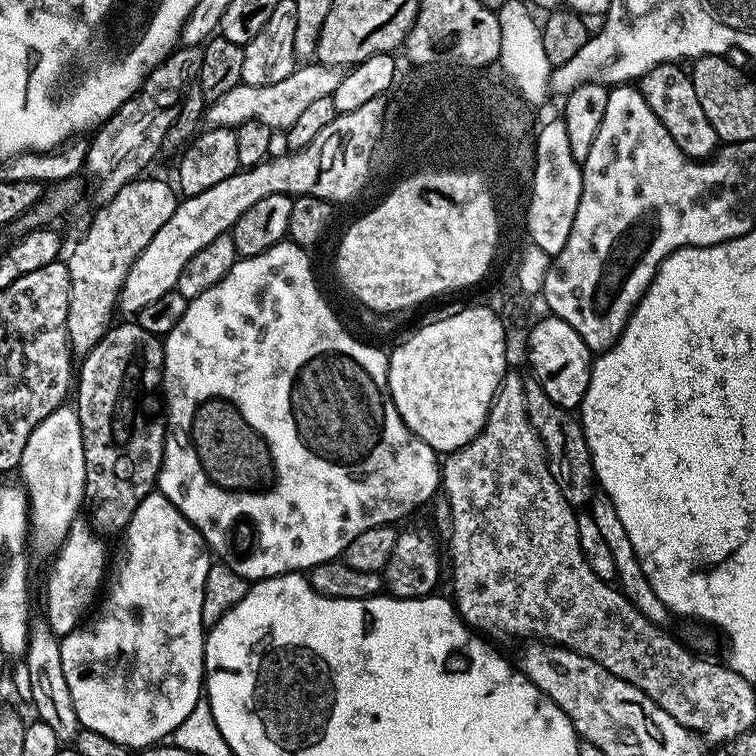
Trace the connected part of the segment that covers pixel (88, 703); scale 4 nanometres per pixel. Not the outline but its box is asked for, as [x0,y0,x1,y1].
[60,490,210,750]

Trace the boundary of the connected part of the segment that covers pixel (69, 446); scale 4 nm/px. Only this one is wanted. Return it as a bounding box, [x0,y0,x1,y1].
[18,406,85,557]

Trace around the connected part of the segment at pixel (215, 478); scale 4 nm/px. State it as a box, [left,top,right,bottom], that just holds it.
[188,404,264,498]

